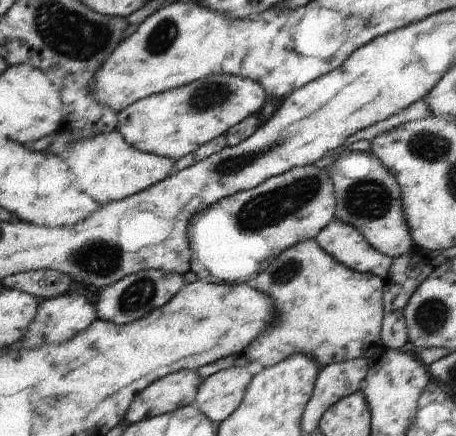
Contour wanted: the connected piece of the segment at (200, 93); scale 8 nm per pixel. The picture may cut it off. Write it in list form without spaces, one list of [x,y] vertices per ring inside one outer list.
[[[212,74],[185,86],[159,93],[117,112],[116,131],[131,148],[175,162],[193,154],[199,147],[224,136],[231,127],[256,116],[266,105],[266,92],[255,81]]]

